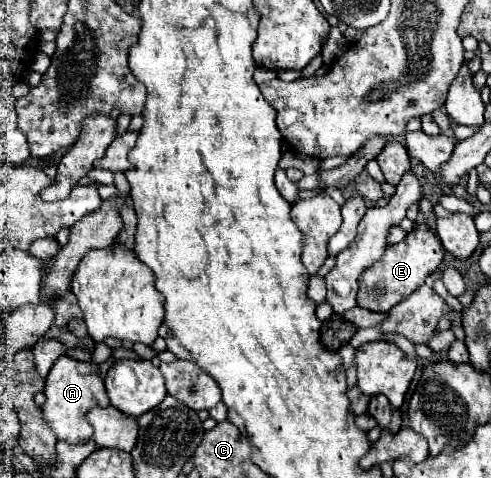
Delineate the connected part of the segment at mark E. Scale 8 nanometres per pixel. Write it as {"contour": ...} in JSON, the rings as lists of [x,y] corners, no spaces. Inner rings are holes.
{"contour":[[[425,224],[415,226],[415,230],[407,234],[405,242],[387,246],[383,258],[377,260],[371,266],[371,270],[361,274],[357,306],[373,310],[373,312],[391,310],[403,298],[411,296],[411,292],[415,292],[417,286],[425,282],[427,274],[431,274],[439,268],[439,264],[443,260],[443,254],[445,254],[445,250],[441,246],[441,240],[433,232],[429,232],[429,228]]]}

